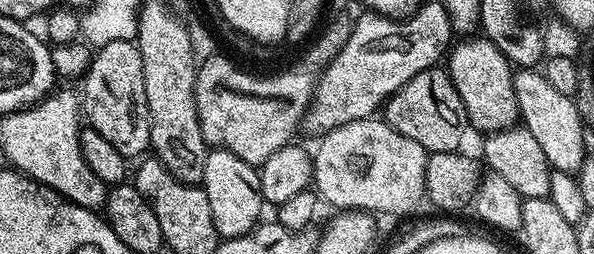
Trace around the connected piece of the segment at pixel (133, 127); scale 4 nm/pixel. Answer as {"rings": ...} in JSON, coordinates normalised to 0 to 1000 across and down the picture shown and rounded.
{"rings":[[[224,161],[189,165],[160,193],[155,256],[138,303],[138,441],[146,484],[210,622],[236,622],[253,583],[253,433],[239,291],[239,213]]]}

